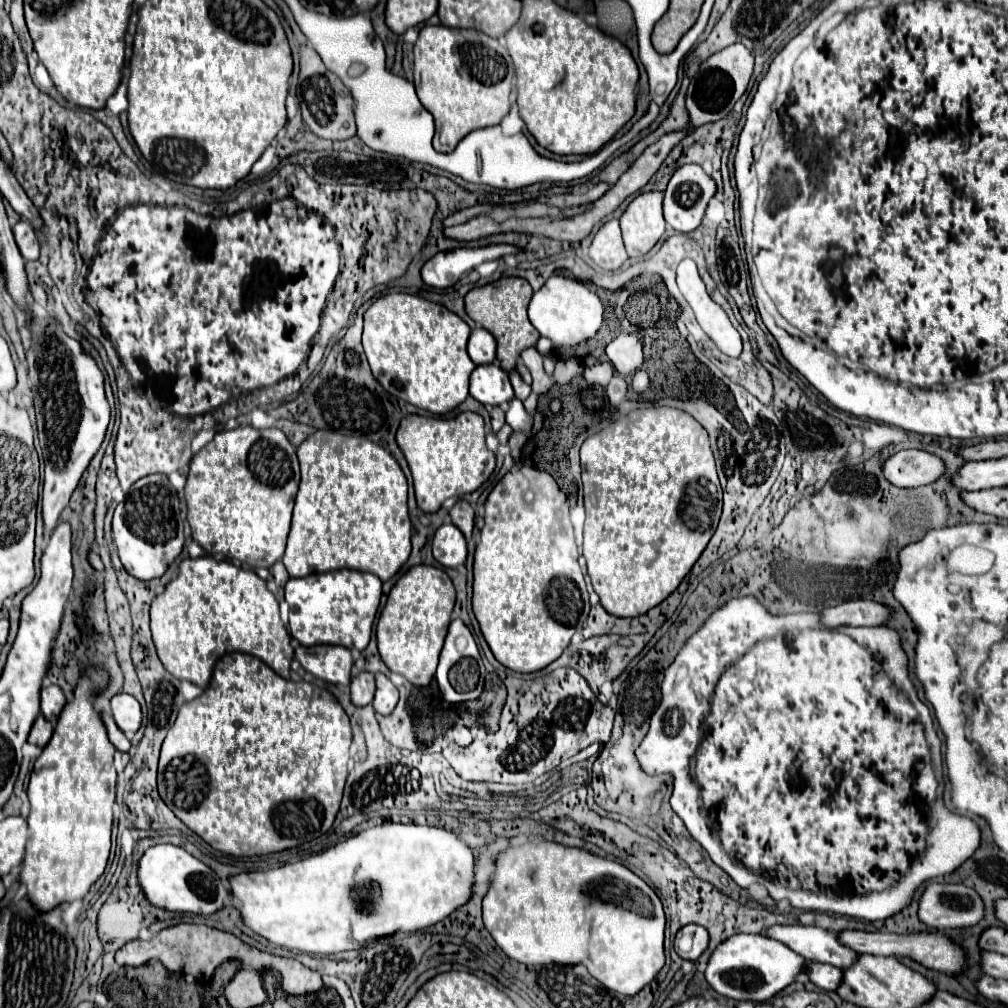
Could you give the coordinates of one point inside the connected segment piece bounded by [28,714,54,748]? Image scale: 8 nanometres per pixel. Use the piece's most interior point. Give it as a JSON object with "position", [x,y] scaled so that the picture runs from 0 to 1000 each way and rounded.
{"position":[41,725]}

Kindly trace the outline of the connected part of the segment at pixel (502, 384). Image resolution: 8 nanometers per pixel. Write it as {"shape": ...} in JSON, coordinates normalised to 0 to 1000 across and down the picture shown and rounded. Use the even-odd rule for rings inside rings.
{"shape":[[[478,361],[466,373],[466,393],[480,403],[494,403],[510,395],[504,371],[494,361]]]}

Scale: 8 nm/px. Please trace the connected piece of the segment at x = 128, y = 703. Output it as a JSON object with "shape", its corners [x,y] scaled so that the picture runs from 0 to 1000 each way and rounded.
{"shape":[[[117,687],[111,694],[109,694],[109,702],[113,708],[113,714],[117,718],[117,722],[123,728],[133,728],[139,720],[141,714],[141,706],[139,706],[139,698],[133,690],[125,688],[125,687]]]}

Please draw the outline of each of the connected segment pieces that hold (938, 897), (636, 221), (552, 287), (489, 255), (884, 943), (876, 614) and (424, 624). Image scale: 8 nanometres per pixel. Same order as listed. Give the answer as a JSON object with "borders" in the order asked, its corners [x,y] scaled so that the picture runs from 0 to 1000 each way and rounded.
{"borders":[[[[921,877],[913,897],[911,911],[927,923],[958,921],[976,909],[976,897],[964,881],[956,877]]],[[[639,190],[631,194],[615,214],[615,226],[623,254],[645,250],[661,228],[657,190]]],[[[546,274],[542,282],[534,290],[530,290],[524,304],[524,315],[528,323],[538,333],[546,335],[552,345],[571,343],[587,335],[597,321],[597,310],[597,300],[589,290],[585,290],[577,280],[560,274]]],[[[484,242],[476,246],[456,244],[444,250],[435,250],[419,266],[419,278],[431,286],[446,286],[456,274],[478,260],[498,258],[504,252],[514,252],[516,246],[508,242]]],[[[837,923],[831,925],[831,935],[841,938],[851,946],[871,946],[871,948],[905,948],[909,954],[919,960],[950,966],[956,962],[956,942],[948,938],[942,931],[933,927],[875,927],[875,925],[853,925],[853,923]]],[[[845,595],[831,601],[817,603],[813,607],[813,619],[817,623],[833,621],[875,621],[883,611],[883,605],[871,597]]],[[[415,560],[397,571],[385,589],[383,601],[379,603],[373,619],[375,647],[379,651],[379,657],[389,667],[399,669],[413,681],[427,679],[435,661],[435,649],[442,633],[450,595],[452,589],[448,575],[437,563]]]]}

